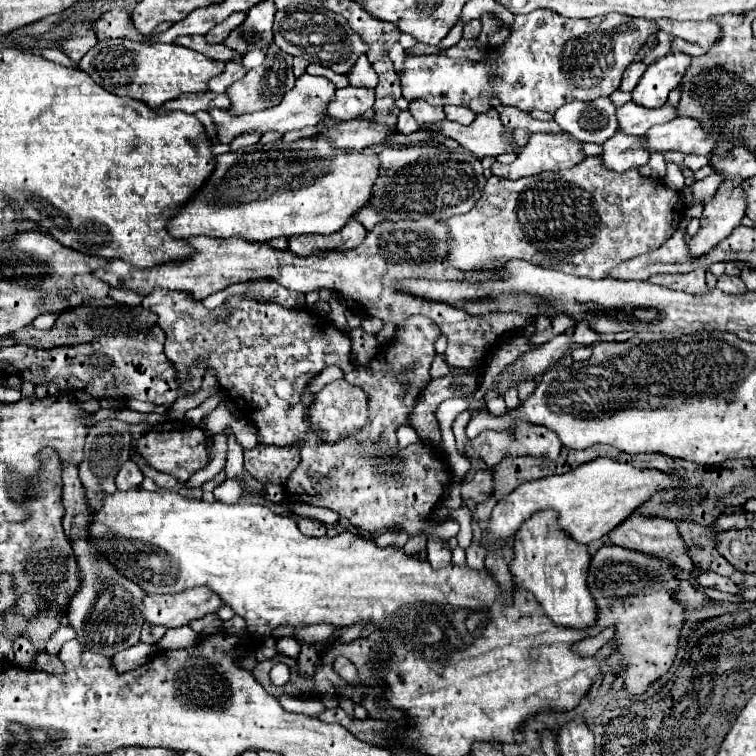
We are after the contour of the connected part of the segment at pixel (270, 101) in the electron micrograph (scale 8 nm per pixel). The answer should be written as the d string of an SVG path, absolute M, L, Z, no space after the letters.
M271 44L267 48L267 58L259 68L253 68L247 72L247 76L235 84L231 84L231 88L227 88L227 96L231 100L231 106L227 108L227 112L231 112L233 116L241 116L241 114L251 114L257 110L265 110L265 108L273 108L277 106L285 92L295 84L295 76L293 76L293 56L283 52L281 48L277 48L275 44Z

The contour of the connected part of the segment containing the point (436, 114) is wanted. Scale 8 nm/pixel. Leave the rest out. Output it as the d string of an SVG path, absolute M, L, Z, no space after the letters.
M411 100L409 102L409 112L413 114L413 118L419 122L419 126L427 126L427 124L437 124L445 118L443 108L439 106L431 106L425 100Z

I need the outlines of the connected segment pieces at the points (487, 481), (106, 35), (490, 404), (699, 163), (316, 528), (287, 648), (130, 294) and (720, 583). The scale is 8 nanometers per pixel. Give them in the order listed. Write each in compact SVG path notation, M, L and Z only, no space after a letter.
M485 470L485 472L477 472L475 478L471 482L461 484L461 492L463 492L463 500L473 498L475 502L485 502L487 498L493 496L495 492L495 480L493 480L493 472Z
M121 8L107 10L95 20L95 36L97 36L97 40L109 40L109 38L141 40L141 38L145 38L133 28L129 14Z
M487 390L483 398L485 398L485 404L487 404L487 410L491 410L495 416L501 416L501 414L507 410L505 400L503 400L495 390L493 390L493 392Z
M687 156L687 158L679 164L679 170L687 168L687 170L691 170L691 172L697 172L699 168L703 168L703 166L707 166L707 164L709 164L709 158L707 158L707 156Z
M301 518L299 520L299 530L307 536L323 536L325 534L325 524L321 524L319 520L311 520L311 518Z
M279 638L277 640L277 652L285 654L289 658L297 658L299 656L299 642L295 638Z
M111 288L109 296L111 296L113 300L123 302L123 304L125 304L125 302L127 302L127 304L141 304L141 300L143 300L141 294L133 292L133 290L125 290L125 288Z
M703 572L698 576L697 580L702 587L729 592L733 595L742 592L742 589L740 589L730 578L723 577L715 572Z

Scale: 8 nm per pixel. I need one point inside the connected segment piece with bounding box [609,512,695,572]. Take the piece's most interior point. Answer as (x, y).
(659, 536)

